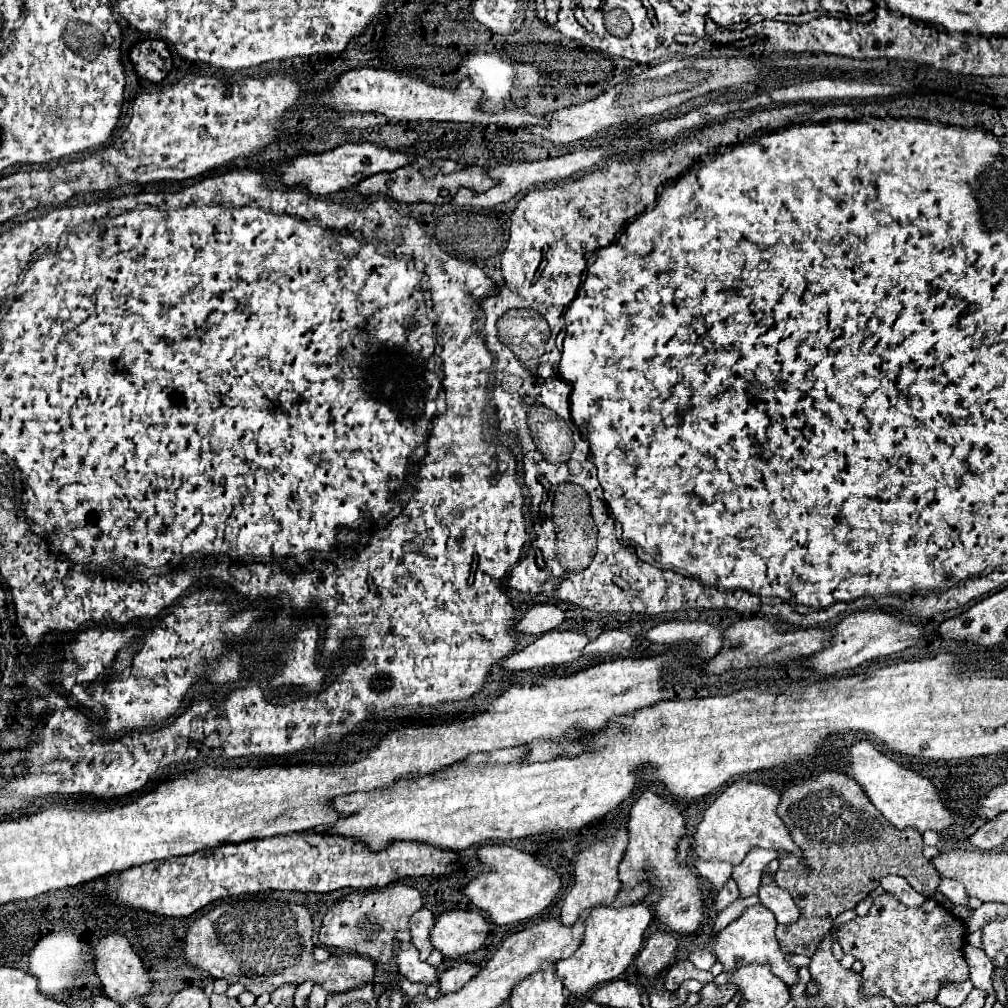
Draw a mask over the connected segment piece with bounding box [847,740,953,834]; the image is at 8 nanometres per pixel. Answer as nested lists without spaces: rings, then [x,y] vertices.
[[[859,740],[853,746],[849,746],[849,750],[847,750],[847,776],[853,778],[863,788],[863,792],[869,796],[869,800],[875,804],[875,808],[895,828],[913,826],[923,834],[929,828],[937,830],[937,832],[945,830],[953,822],[951,814],[941,804],[935,786],[927,778],[893,762],[891,758],[887,758],[883,752],[879,752],[867,740]]]

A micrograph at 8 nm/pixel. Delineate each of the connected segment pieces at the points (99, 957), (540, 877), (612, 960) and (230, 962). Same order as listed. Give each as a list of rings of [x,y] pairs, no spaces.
[[[109,932],[109,934],[101,936],[95,944],[93,954],[95,954],[95,968],[97,968],[97,974],[101,978],[103,990],[115,1002],[125,1004],[125,1002],[135,1000],[151,990],[151,978],[149,978],[147,970],[143,968],[141,958],[135,954],[129,940],[121,932]]]
[[[483,844],[475,856],[481,864],[481,872],[465,886],[465,894],[499,926],[537,916],[559,892],[559,874],[535,862],[535,858],[527,852],[509,848],[505,844]]]
[[[637,902],[631,906],[597,906],[591,910],[587,918],[587,928],[581,946],[565,960],[559,960],[555,964],[557,976],[565,980],[565,988],[573,996],[589,994],[595,986],[601,986],[607,980],[617,980],[623,976],[635,954],[643,946],[645,930],[651,922],[653,914],[649,916],[649,906],[645,902]]]
[[[247,900],[247,902],[223,902],[203,914],[199,920],[193,922],[187,930],[183,954],[189,966],[207,972],[211,978],[227,980],[229,984],[243,984],[245,990],[253,992],[255,996],[261,996],[263,992],[275,992],[281,984],[301,984],[305,980],[313,980],[317,984],[323,984],[323,988],[329,994],[345,992],[353,986],[359,986],[361,982],[373,982],[375,966],[369,960],[363,960],[359,954],[345,952],[335,954],[333,958],[325,962],[317,962],[314,958],[313,943],[314,925],[311,922],[311,914],[301,904],[289,904],[289,902],[277,902],[277,900]]]

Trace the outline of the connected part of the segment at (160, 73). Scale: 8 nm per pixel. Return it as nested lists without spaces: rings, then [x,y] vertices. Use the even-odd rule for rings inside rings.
[[[153,38],[137,42],[131,48],[129,58],[135,66],[135,72],[151,82],[161,82],[173,66],[167,44],[163,40],[153,40]]]

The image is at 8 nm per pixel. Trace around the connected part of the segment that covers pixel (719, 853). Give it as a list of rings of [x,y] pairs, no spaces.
[[[747,780],[731,784],[721,796],[717,796],[715,804],[705,810],[693,838],[693,852],[701,860],[725,860],[731,864],[741,862],[753,846],[773,848],[779,852],[791,850],[795,854],[801,854],[793,844],[789,832],[785,830],[781,818],[777,816],[777,804],[779,794],[771,786]]]

